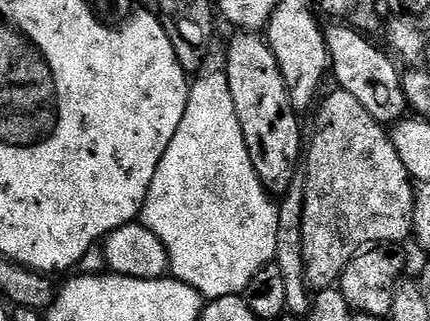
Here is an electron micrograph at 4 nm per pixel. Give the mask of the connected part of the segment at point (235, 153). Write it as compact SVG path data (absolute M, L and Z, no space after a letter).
M224 71L207 72L198 75L190 83L187 110L183 114L183 122L179 122L179 130L175 130L175 138L171 138L171 146L167 146L167 150L155 170L155 178L151 178L151 190L147 190L147 198L141 207L139 220L140 223L147 226L147 230L151 230L151 234L155 234L155 238L159 238L159 242L163 242L169 255L169 272L172 279L191 286L203 298L218 300L224 296L236 296L244 293L245 287L251 282L251 278L255 278L255 274L259 274L261 267L274 263L275 234L279 230L279 222L277 221L277 204L274 197L266 192L264 186L261 185L261 179L255 174L255 166L251 166L251 154L247 154L243 126L239 126L235 102L231 102L231 86L227 86Z

